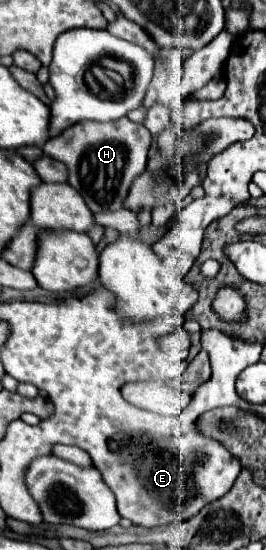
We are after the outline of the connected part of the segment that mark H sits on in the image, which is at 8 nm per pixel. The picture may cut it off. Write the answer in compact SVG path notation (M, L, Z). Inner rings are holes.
M124 116L112 122L82 120L64 130L60 136L48 140L42 150L50 158L66 164L68 184L80 192L92 212L114 212L122 208L134 176L144 170L150 140L152 136L142 124L136 124Z

